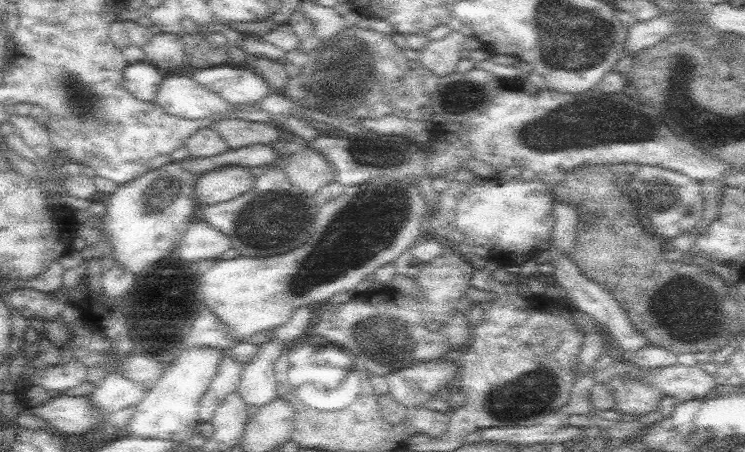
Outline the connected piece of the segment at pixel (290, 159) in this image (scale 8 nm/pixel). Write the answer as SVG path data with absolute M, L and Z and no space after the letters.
M310 144L291 155L287 155L282 162L293 186L298 186L306 195L314 197L330 182L337 180L334 163L324 153L314 151Z

